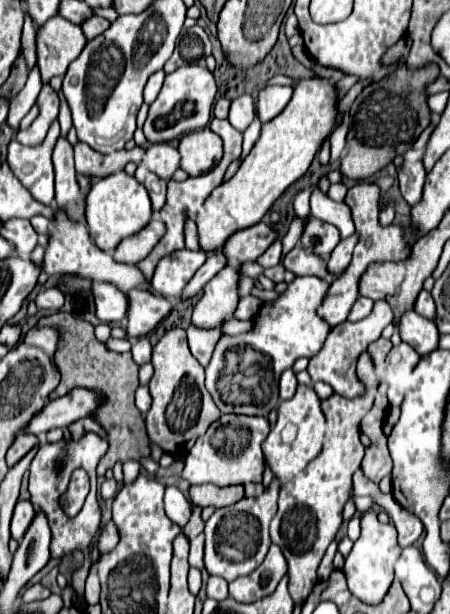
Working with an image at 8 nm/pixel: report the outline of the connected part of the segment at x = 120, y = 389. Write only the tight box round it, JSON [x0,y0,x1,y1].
[39,313,149,477]

